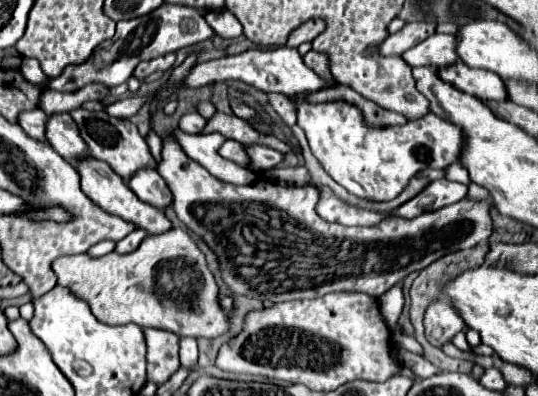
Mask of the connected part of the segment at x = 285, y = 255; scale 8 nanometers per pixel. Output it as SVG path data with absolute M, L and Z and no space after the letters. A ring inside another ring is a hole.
M168 135L162 139L162 161L156 171L164 177L166 185L174 195L174 211L178 219L196 235L204 239L204 243L216 253L218 267L224 283L234 295L246 295L262 301L294 301L294 299L310 299L322 297L332 291L366 291L368 295L380 297L392 285L400 283L406 275L414 271L422 271L432 261L442 255L470 249L488 239L492 231L492 219L488 215L488 201L470 201L462 199L452 203L450 207L442 207L438 211L430 211L426 215L414 219L402 219L390 215L372 227L346 227L340 223L324 221L318 211L320 193L316 187L290 187L280 185L270 179L260 177L250 185L230 185L212 177L198 161L190 159L178 139ZM280 213L280 219L274 217Z

